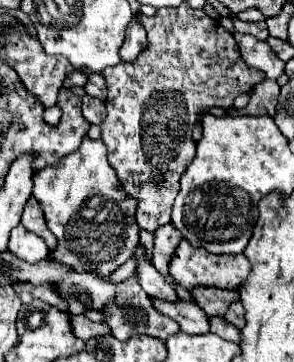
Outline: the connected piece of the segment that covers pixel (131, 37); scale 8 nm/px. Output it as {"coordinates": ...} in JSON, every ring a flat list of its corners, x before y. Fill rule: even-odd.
{"coordinates":[[133,19,133,21,131,21,131,27,129,27,129,31,127,31,125,43,123,43,123,47,119,49,121,61,125,61,125,63,133,63,135,57,137,57,145,47,147,47,145,31,143,31,143,27,139,27,139,21]]}

